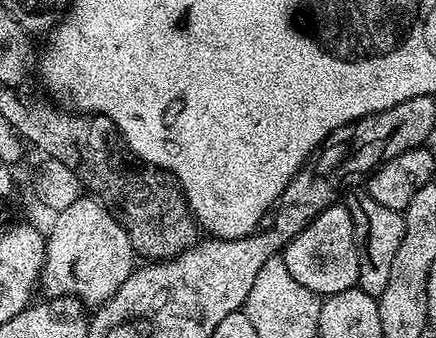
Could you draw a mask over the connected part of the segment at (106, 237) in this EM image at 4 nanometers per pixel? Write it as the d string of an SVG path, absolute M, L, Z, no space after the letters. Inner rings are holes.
M81 195L70 207L57 212L54 219L56 222L53 223L52 230L47 230L46 233L46 259L39 288L45 289L49 298L76 297L85 306L101 306L126 282L137 264L138 257L133 250L130 235L120 225L117 214L92 195Z

